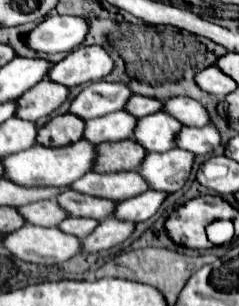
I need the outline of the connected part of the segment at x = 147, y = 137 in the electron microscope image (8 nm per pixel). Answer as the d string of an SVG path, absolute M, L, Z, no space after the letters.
M158 111L140 119L134 131L134 139L146 151L162 153L176 147L176 137L180 129L182 129L182 123L176 117L166 115L164 111Z

